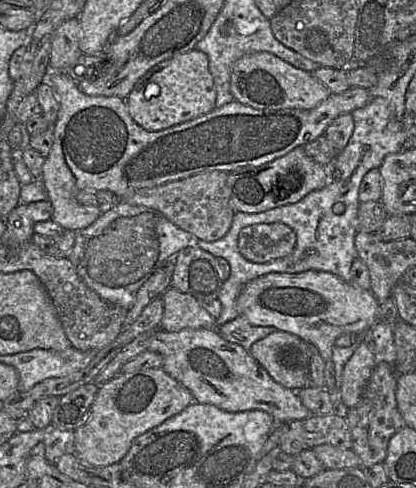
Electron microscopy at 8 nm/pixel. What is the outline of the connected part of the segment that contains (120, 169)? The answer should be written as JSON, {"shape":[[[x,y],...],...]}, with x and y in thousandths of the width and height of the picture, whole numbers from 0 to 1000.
{"shape":[[[120,129],[103,166],[130,182],[144,223],[127,258],[127,297],[106,332],[96,367],[127,422],[123,449],[156,471],[175,473],[212,465],[248,436],[233,422],[192,418],[183,408],[192,389],[262,389],[293,408],[341,385],[375,383],[490,352],[526,348],[550,355],[577,342],[627,340],[688,318],[716,299],[755,289],[779,277],[784,262],[808,240],[846,232],[889,207],[887,184],[870,178],[841,178],[822,191],[796,193],[743,225],[618,223],[560,205],[464,246],[385,268],[356,268],[317,244],[298,201],[207,195],[159,145],[132,141]]]}

